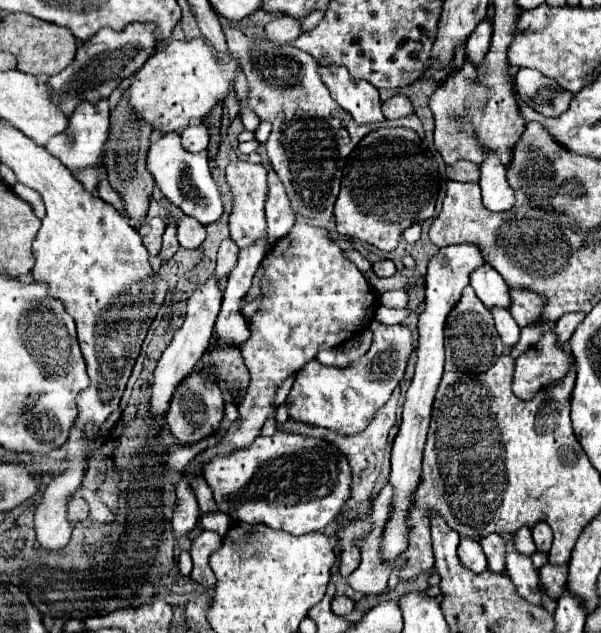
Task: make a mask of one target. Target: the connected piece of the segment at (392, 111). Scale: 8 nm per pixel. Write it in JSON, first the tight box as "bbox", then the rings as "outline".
{"bbox":[382,94,414,118],"outline":[[[394,94],[392,98],[388,98],[388,100],[384,100],[382,102],[382,114],[386,116],[386,118],[402,118],[402,116],[408,116],[408,114],[412,114],[414,110],[412,110],[412,104],[410,104],[410,100],[408,100],[408,96],[404,96],[404,94]]]}

